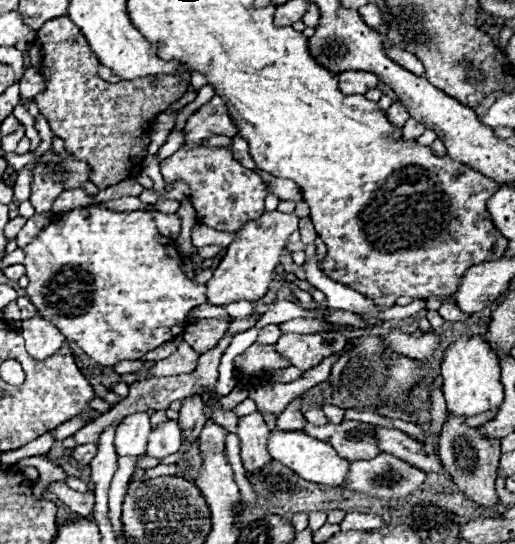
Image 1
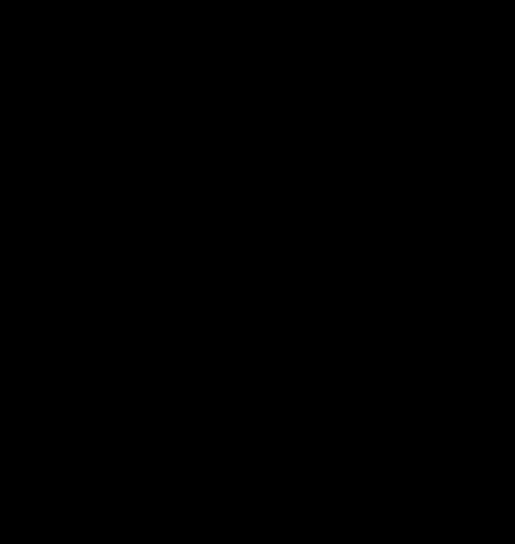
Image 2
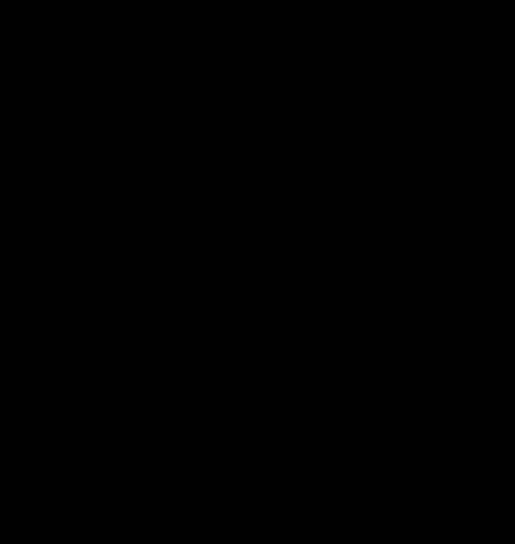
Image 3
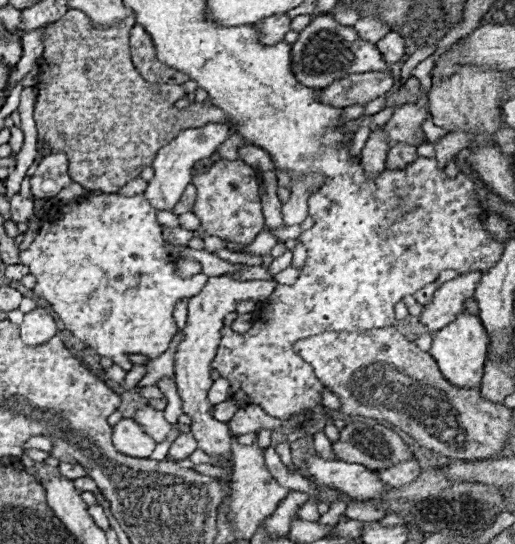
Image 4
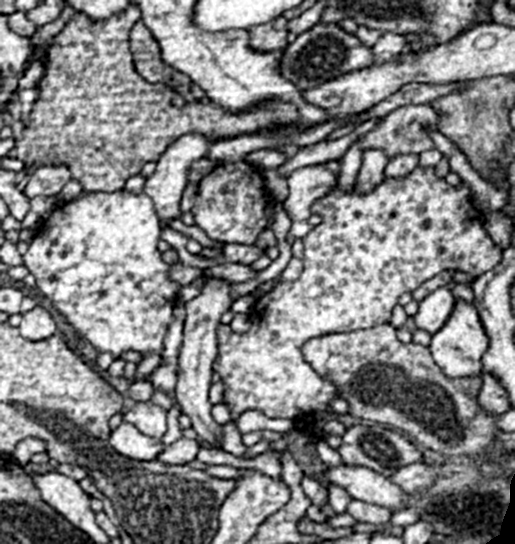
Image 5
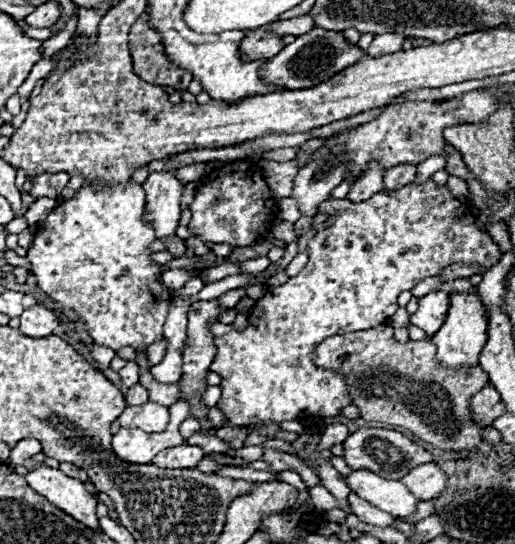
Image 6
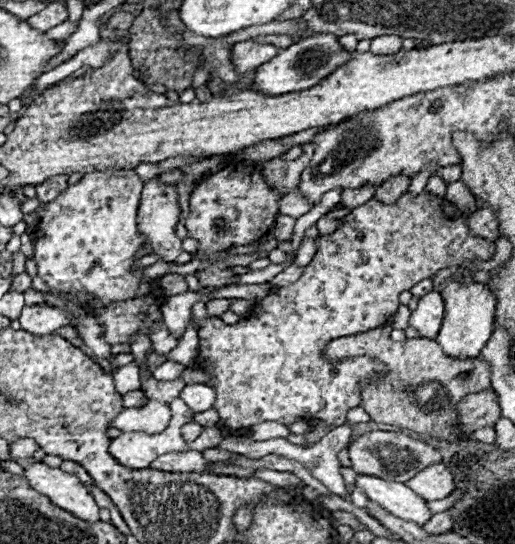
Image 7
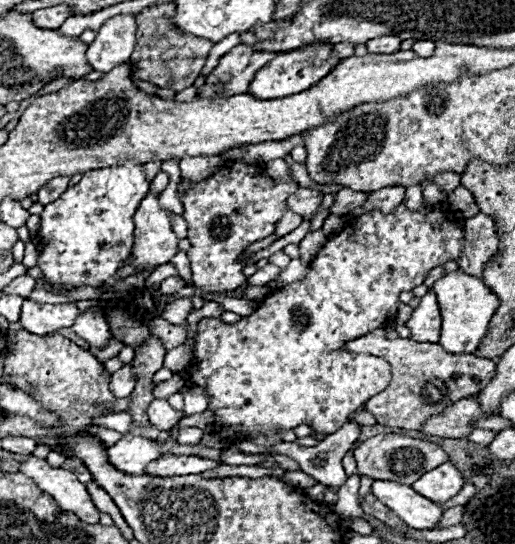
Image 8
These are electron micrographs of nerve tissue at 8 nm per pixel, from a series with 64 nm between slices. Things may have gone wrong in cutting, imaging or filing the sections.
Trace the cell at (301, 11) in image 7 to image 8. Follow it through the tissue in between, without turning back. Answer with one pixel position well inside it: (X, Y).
(288, 5)

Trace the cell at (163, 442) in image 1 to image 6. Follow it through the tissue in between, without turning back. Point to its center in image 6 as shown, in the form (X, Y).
(152, 418)

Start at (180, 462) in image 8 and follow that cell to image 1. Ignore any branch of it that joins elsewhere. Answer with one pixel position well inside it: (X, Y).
(192, 420)

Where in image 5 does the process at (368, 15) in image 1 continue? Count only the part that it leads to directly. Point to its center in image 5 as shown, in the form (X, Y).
(369, 37)

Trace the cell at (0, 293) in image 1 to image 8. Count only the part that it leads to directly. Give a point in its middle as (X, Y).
(9, 306)

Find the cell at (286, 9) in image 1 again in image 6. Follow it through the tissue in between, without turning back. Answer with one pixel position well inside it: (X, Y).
(261, 46)

